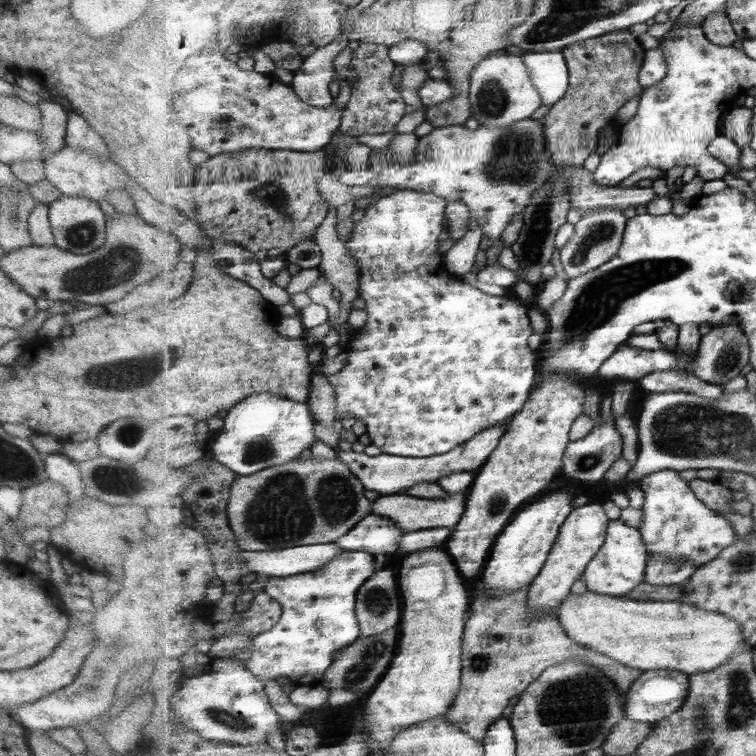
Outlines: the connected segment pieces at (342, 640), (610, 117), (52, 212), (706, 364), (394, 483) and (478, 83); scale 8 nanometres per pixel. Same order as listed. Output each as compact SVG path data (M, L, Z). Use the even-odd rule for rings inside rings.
M343 551L317 571L286 578L269 578L263 590L281 604L281 620L247 645L237 655L239 662L263 680L275 680L279 675L285 675L295 684L322 684L325 673L336 660L336 654L360 637L357 594L361 586L379 570L374 554Z
M625 30L573 42L563 51L570 70L570 88L542 122L549 142L549 160L555 166L583 166L599 146L599 130L615 124L619 108L646 92L640 82L640 70L647 50L635 34Z
M62 195L47 205L48 221L54 245L73 254L89 254L103 245L106 238L105 214L95 201Z
M733 321L733 323L712 328L702 338L699 350L695 355L693 372L707 383L716 384L717 387L725 387L728 382L741 374L741 370L747 364L750 364L751 354L751 343L749 343L745 331L741 329L739 322Z
M507 418L505 422L499 422L499 425L481 432L481 435L475 436L464 446L459 446L451 452L433 457L410 458L400 455L381 454L380 456L367 456L363 452L358 454L352 450L343 452L338 447L336 451L337 459L341 460L355 474L368 491L375 491L378 496L382 495L406 495L409 488L413 488L419 482L439 482L445 476L457 472L478 472L490 459L491 454L500 445L501 438L504 437L508 430L508 424L513 421Z
M506 50L490 54L473 69L470 102L473 118L483 126L507 126L513 122L532 117L544 105L529 66L523 62L523 55L515 56Z

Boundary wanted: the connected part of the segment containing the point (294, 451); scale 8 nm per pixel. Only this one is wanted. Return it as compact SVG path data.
M263 392L251 394L237 402L223 419L223 429L217 438L210 438L207 446L213 460L221 462L238 476L250 476L273 466L297 461L299 454L315 442L315 423L311 406L295 402L281 394Z

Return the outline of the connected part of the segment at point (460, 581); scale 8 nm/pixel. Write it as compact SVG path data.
M433 546L417 550L401 558L398 572L400 590L404 600L404 613L400 628L398 652L383 680L370 693L364 710L368 714L369 754L383 747L389 747L399 733L419 722L446 716L457 700L462 683L462 660L464 634L467 618L471 611L473 591L456 567L445 547Z

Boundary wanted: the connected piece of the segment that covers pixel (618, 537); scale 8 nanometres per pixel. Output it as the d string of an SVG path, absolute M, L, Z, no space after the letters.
M615 519L610 522L603 548L589 562L582 579L586 581L587 590L591 592L625 597L625 594L646 582L646 569L649 561L649 549L640 529L628 526L621 519Z

